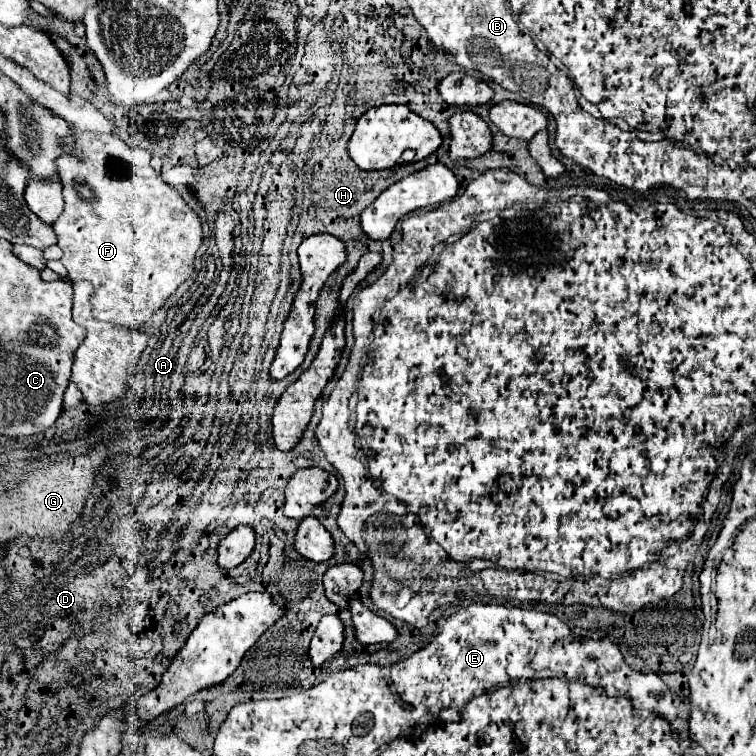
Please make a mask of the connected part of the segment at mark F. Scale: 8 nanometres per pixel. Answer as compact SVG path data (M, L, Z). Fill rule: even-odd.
M148 151L140 153L138 159L70 159L70 155L66 159L58 159L58 173L60 173L60 181L64 185L62 193L64 193L64 213L62 217L52 225L58 237L58 247L62 249L62 265L68 269L68 280L74 285L74 281L90 281L94 285L94 317L100 321L108 321L108 323L118 323L124 325L128 329L136 329L134 333L138 333L138 337L147 335L135 327L140 327L146 319L150 319L158 309L162 309L168 301L168 297L184 283L190 279L190 271L194 271L194 257L196 251L202 245L202 223L198 219L198 215L188 207L188 203L176 193L176 189L172 189L170 185L166 185L162 181L162 177L154 171L154 167L150 165L152 155Z

